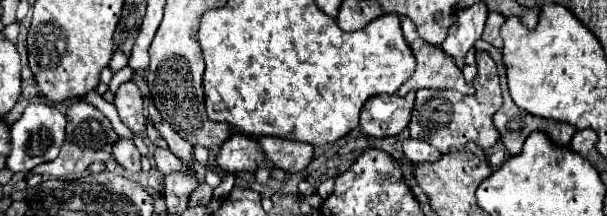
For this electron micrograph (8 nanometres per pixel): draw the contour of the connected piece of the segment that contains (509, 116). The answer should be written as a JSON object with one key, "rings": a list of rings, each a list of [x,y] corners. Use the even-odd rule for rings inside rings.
{"rings":[[[477,40],[475,42],[475,48],[479,50],[487,50],[491,54],[491,58],[495,60],[497,68],[499,68],[499,78],[501,78],[501,90],[503,90],[503,106],[495,112],[493,116],[493,124],[495,128],[499,130],[501,134],[501,142],[505,144],[507,152],[509,154],[519,154],[521,148],[523,148],[523,142],[525,138],[535,132],[535,130],[543,130],[547,132],[553,142],[557,142],[557,146],[567,146],[575,134],[575,126],[567,124],[567,138],[557,138],[559,136],[559,130],[561,130],[561,124],[555,122],[555,120],[543,120],[543,118],[537,118],[537,116],[531,116],[531,114],[525,114],[509,96],[509,88],[507,88],[507,78],[505,78],[505,66],[501,62],[501,50],[497,50],[495,46],[491,46],[489,42],[485,40]]]}

